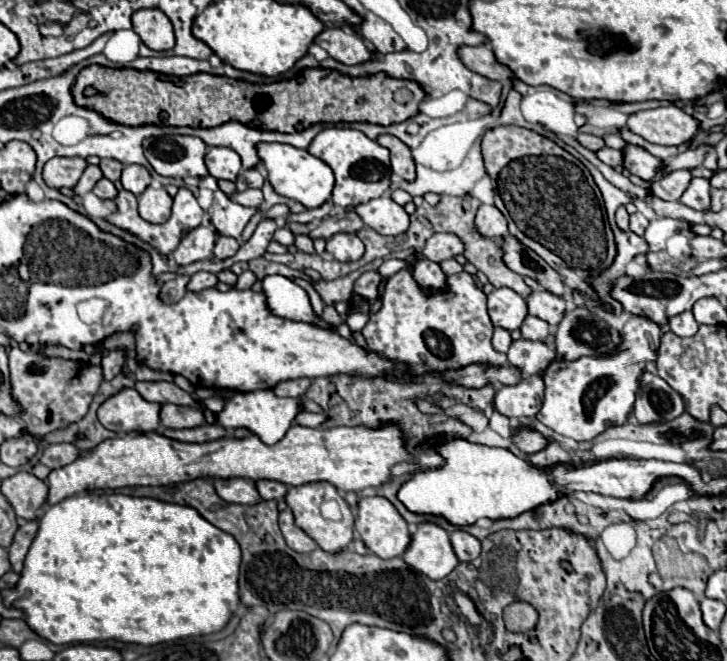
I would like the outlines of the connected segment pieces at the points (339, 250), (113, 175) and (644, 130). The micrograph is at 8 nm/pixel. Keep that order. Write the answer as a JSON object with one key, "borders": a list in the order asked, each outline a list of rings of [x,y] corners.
{"borders":[[[[339,233],[333,235],[327,241],[327,251],[337,259],[337,261],[357,261],[363,257],[363,243],[357,235],[349,235],[349,233]]],[[[101,159],[99,167],[101,167],[105,179],[109,179],[109,181],[117,181],[121,177],[121,171],[123,171],[123,163],[119,163],[115,159]]],[[[661,105],[657,109],[629,115],[627,129],[657,145],[683,145],[699,133],[699,121],[693,115],[673,107]]]]}

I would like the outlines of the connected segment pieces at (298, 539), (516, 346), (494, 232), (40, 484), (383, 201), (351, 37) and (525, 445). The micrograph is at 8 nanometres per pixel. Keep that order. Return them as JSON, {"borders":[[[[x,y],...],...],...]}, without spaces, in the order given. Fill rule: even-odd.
{"borders":[[[[285,509],[279,513],[279,527],[281,527],[281,533],[291,549],[295,549],[299,553],[311,553],[313,549],[317,549],[317,543],[303,529],[299,529],[295,525],[291,509]]],[[[519,339],[513,341],[507,359],[513,367],[517,367],[523,375],[539,375],[545,371],[545,367],[557,357],[557,351],[551,349],[543,341],[529,341],[529,339]]],[[[481,205],[475,215],[475,229],[485,239],[493,239],[495,243],[503,243],[507,235],[507,219],[495,205]]],[[[21,471],[5,479],[1,491],[15,509],[15,515],[25,521],[37,519],[37,511],[47,503],[47,495],[49,495],[47,483],[27,471]]],[[[381,195],[355,207],[357,215],[381,235],[403,235],[409,229],[407,211],[397,205],[389,195]]],[[[327,27],[327,29],[323,29],[321,35],[317,35],[315,43],[321,45],[323,49],[327,49],[329,55],[343,65],[361,65],[361,63],[373,59],[373,53],[367,49],[361,35],[351,27],[347,27],[347,29],[335,29],[335,27],[329,29]]],[[[519,425],[513,433],[513,443],[517,445],[519,451],[523,453],[535,453],[535,451],[541,451],[545,445],[547,445],[547,439],[539,433],[539,431],[531,431],[527,429],[525,425]]]]}

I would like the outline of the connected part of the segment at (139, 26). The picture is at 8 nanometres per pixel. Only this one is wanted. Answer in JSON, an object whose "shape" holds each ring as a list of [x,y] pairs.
{"shape":[[[139,9],[133,13],[133,31],[153,51],[169,51],[175,47],[173,25],[159,9]]]}

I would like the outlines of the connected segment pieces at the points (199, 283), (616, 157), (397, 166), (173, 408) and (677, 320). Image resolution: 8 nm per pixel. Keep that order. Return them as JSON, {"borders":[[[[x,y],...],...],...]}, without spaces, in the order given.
{"borders":[[[[199,271],[195,275],[191,275],[191,281],[187,285],[189,291],[203,291],[203,289],[209,289],[209,287],[215,287],[219,283],[217,275],[215,273],[209,273],[209,271]]],[[[603,147],[603,149],[599,149],[595,155],[597,155],[603,163],[607,163],[607,165],[611,165],[611,167],[621,167],[621,165],[623,165],[623,163],[621,163],[623,151],[615,151],[615,149]]],[[[381,135],[377,139],[377,143],[391,151],[391,169],[393,169],[393,173],[399,175],[405,181],[415,181],[415,161],[413,161],[411,149],[393,135]]],[[[163,405],[161,407],[161,423],[169,429],[193,429],[205,423],[205,417],[199,409],[193,407],[177,407],[177,405]]],[[[685,311],[685,313],[677,315],[677,317],[671,317],[669,327],[679,337],[693,337],[699,331],[699,323],[693,319],[691,311]]]]}

